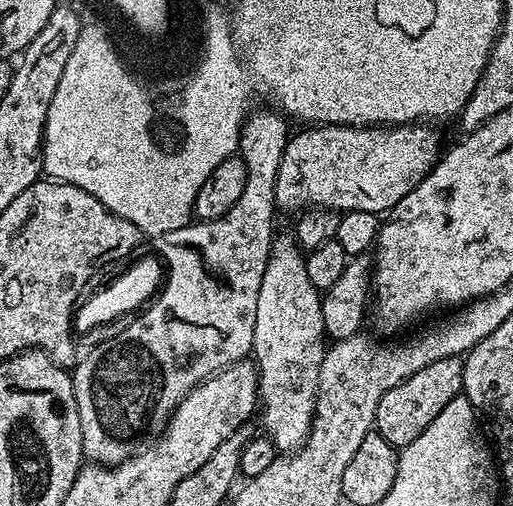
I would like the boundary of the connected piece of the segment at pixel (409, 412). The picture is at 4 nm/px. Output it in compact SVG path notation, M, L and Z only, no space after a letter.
M461 357L436 360L428 364L428 368L420 368L420 372L396 384L396 388L384 392L374 417L373 429L376 433L384 436L384 440L395 448L412 444L412 440L416 440L416 436L420 436L420 432L424 432L424 428L440 416L440 412L444 412L448 400L462 394L462 364Z

